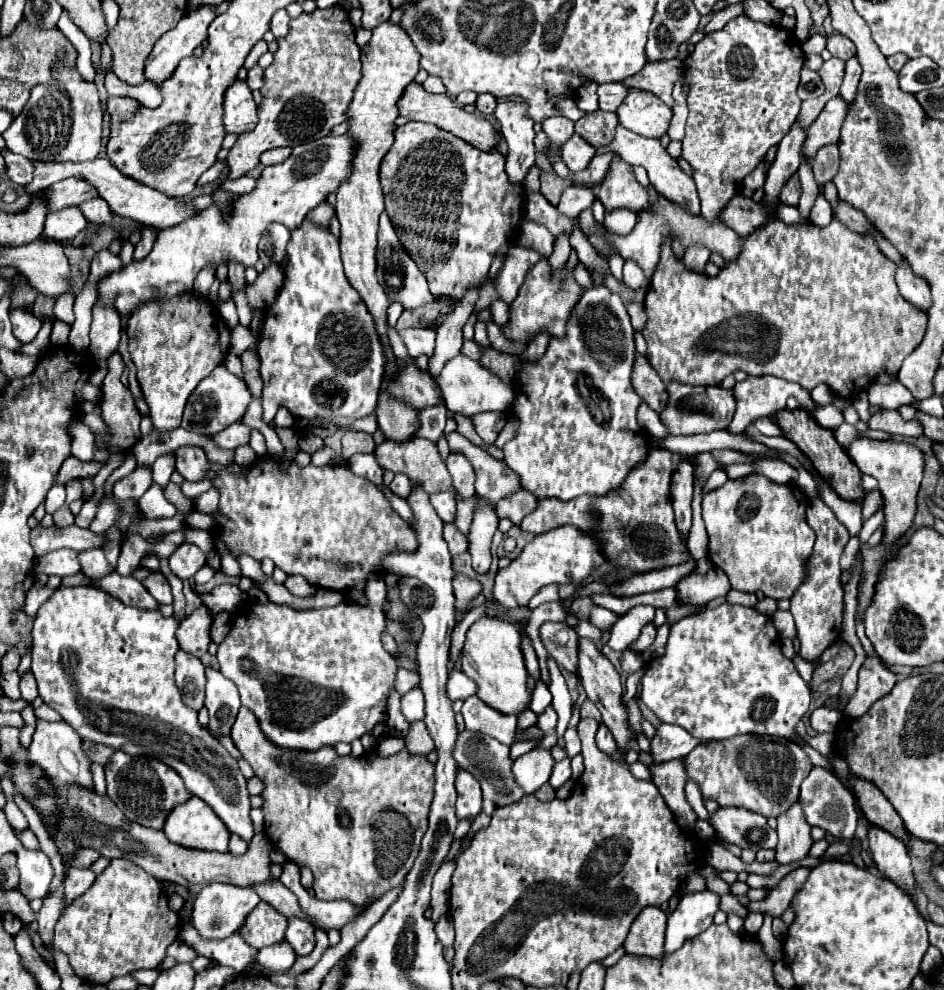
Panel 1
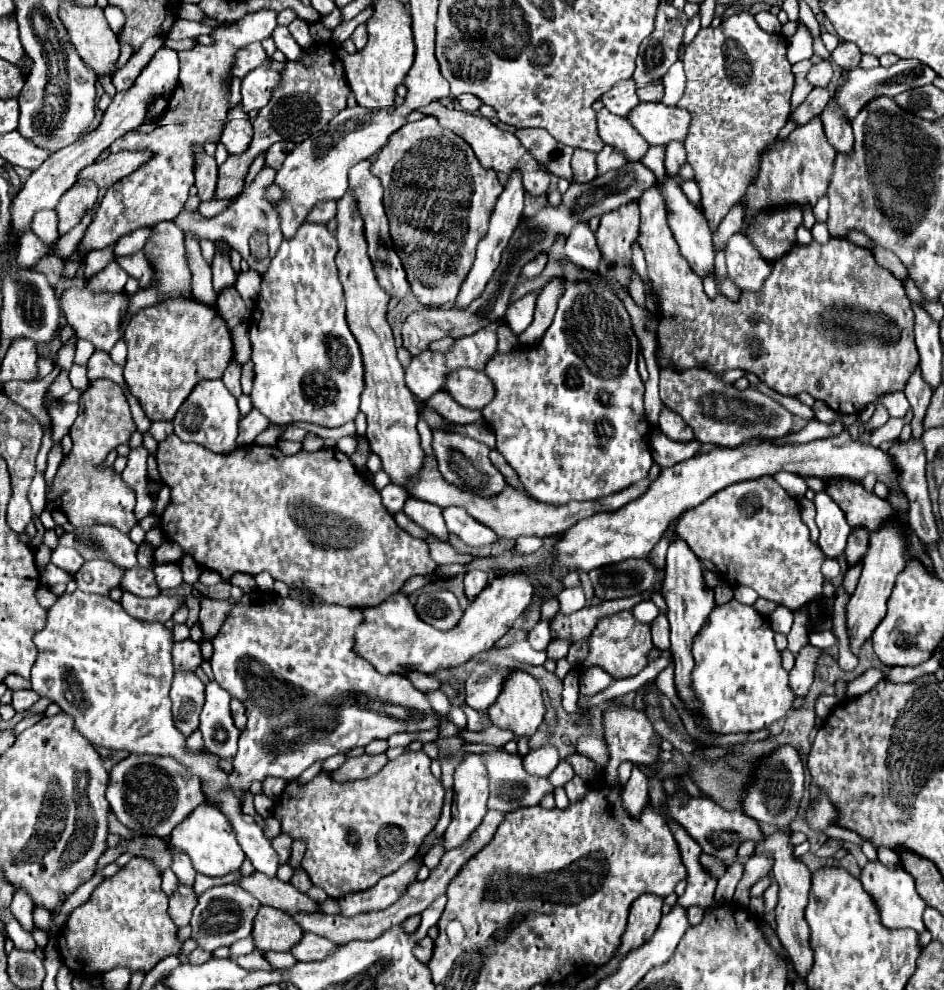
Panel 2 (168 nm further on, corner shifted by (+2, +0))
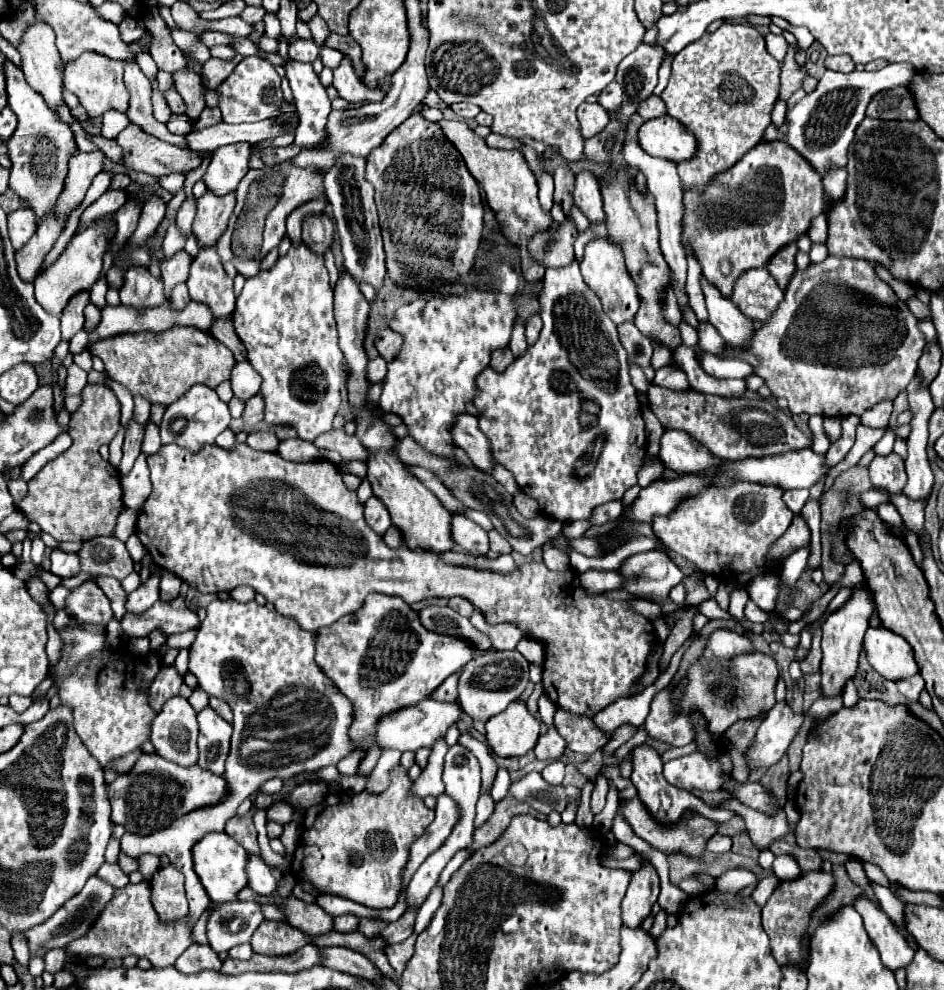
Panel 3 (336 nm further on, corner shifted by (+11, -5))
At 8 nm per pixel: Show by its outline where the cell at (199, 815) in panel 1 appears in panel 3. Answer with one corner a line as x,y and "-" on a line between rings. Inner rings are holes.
209,832
193,846
193,868
211,900
219,900
219,902
235,900
235,894
243,886
247,886
245,862
247,862
245,848
237,844
227,832

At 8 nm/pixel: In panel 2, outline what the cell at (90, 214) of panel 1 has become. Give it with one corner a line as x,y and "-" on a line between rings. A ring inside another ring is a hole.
78,179
58,201
54,211
58,213
58,235
66,235
72,227
80,223
86,211
94,209
98,199
98,187
94,181
82,181

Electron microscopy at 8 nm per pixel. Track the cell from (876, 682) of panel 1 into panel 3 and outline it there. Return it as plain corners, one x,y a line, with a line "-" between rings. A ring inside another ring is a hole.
915,674
915,676
909,676
909,678
895,680
895,684
897,684
899,692
901,692
903,696
907,696
909,700
917,700
917,698
919,698
919,694
921,694
921,690
925,688
921,674

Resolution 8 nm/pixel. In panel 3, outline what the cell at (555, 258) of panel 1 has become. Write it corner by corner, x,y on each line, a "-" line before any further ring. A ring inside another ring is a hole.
519,318
517,324
513,326
513,334
511,334
511,342
509,348
515,356
521,356
527,350
527,342
525,342
525,322

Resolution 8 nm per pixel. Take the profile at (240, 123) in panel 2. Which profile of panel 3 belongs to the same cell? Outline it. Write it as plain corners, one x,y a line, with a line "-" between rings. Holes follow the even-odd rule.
247,142
219,146
213,150
213,160
203,176
207,188
219,196
233,192
249,170
249,154
251,144

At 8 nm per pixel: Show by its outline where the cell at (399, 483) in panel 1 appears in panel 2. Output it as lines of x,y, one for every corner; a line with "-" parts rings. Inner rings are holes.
386,485
382,491
380,491
380,497
382,497
382,505
388,509
388,513
396,515
398,511
402,511
404,507
404,501
408,499
408,495
404,493
402,487
396,487
396,485

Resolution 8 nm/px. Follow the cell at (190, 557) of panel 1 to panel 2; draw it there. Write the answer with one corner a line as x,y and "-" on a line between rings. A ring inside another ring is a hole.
162,563
154,567
158,589
174,589
182,585
182,571
178,563

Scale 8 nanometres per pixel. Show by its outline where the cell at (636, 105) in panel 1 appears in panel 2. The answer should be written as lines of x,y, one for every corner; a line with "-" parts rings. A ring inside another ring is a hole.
640,103
632,109
628,121
648,141
648,145
668,145
670,141
684,141
690,127
690,113
680,107
668,107
664,103

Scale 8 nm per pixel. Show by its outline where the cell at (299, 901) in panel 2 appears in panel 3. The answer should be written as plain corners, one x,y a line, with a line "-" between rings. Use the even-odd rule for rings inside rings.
295,896
285,898
285,906
281,906
287,924
299,928
309,936
325,934
333,930
333,918
323,912
317,904
307,904

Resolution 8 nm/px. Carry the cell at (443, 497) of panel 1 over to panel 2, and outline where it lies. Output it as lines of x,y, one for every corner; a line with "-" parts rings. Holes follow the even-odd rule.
446,507
442,509
442,515
444,515
448,531
458,535
470,547
484,547
498,541
496,533
490,527
478,523
472,515
468,515
466,509

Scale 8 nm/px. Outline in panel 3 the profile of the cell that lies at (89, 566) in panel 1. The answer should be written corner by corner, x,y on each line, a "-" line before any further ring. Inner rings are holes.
85,580
81,586
73,588
67,596
67,610
85,622
109,622
113,610
109,606
109,598
105,598
103,590
95,580

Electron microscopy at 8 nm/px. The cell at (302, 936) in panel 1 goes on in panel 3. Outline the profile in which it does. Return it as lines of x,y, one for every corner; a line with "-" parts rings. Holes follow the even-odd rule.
325,946
319,948
319,956
321,956
321,966
339,970
339,972
347,972
347,974
373,974
375,966
369,958
365,958
363,954
351,950
351,948
343,948
343,946

